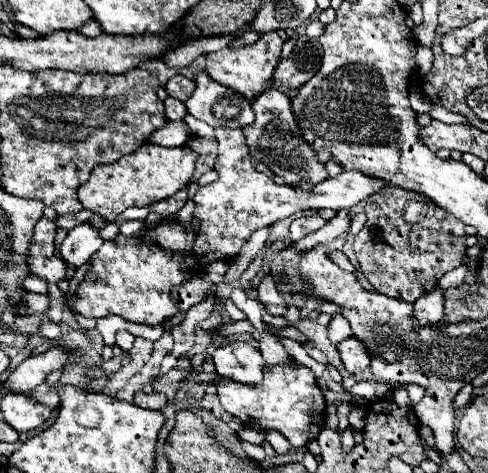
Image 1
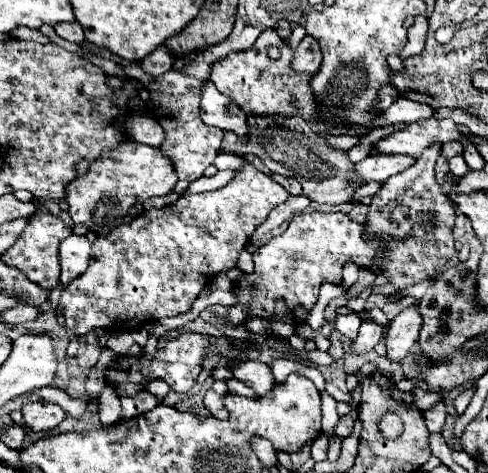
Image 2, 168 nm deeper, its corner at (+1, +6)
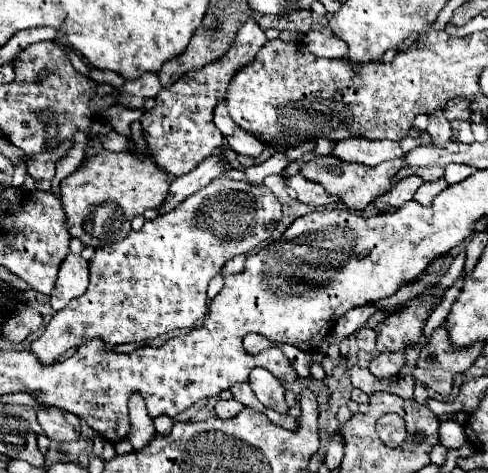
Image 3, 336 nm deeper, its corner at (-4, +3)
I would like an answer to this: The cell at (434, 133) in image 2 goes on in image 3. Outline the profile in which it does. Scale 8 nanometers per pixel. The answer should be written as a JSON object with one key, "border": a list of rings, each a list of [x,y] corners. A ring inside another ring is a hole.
{"border":[[[350,137],[350,139],[338,141],[334,145],[334,149],[330,151],[330,155],[334,155],[340,161],[346,161],[346,163],[362,163],[362,165],[376,167],[382,161],[406,155],[408,151],[412,151],[418,145],[420,145],[420,141],[412,139],[412,137],[406,137],[398,143],[392,143],[387,139],[386,141],[368,141],[368,139],[360,139],[360,137]]]}

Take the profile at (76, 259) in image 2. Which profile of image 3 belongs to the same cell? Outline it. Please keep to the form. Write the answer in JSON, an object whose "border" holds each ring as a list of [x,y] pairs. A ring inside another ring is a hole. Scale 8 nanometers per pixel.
{"border":[[[68,255],[58,271],[56,285],[50,293],[50,305],[54,311],[64,309],[72,299],[80,297],[88,289],[88,263],[80,255]]]}

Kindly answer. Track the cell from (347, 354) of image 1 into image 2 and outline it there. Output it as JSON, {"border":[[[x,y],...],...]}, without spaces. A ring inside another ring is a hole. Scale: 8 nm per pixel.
{"border":[[[363,322],[359,328],[357,338],[351,342],[351,350],[355,354],[367,354],[375,348],[375,344],[381,340],[383,336],[383,328],[375,322]]]}

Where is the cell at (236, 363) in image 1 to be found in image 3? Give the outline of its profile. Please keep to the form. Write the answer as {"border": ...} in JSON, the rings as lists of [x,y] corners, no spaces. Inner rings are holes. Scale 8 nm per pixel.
{"border":[[[252,369],[248,383],[266,409],[288,413],[288,405],[284,401],[284,387],[280,381],[276,381],[276,377],[272,377],[272,373],[268,373],[266,369]]]}

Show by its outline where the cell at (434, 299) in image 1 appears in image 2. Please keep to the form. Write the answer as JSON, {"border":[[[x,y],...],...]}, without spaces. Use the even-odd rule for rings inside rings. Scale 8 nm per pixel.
{"border":[[[417,304],[397,314],[391,320],[387,332],[387,356],[391,360],[403,360],[409,354],[409,350],[417,344],[421,328],[423,328],[423,316]]]}

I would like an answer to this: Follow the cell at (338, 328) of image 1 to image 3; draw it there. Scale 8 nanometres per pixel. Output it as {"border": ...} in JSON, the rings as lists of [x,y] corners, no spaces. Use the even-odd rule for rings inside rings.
{"border":[[[360,329],[358,333],[356,333],[356,343],[358,343],[358,347],[362,349],[362,351],[366,351],[366,353],[372,353],[374,351],[374,345],[376,345],[376,331],[374,329]]]}

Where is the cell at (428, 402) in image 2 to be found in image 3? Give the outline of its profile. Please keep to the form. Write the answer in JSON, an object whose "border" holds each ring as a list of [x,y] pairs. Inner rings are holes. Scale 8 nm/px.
{"border":[[[442,421],[440,423],[440,445],[450,449],[460,449],[466,443],[464,429],[456,421]]]}

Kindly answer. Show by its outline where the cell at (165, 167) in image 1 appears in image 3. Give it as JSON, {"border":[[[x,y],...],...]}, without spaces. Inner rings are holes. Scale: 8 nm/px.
{"border":[[[100,151],[98,155],[82,163],[70,177],[62,179],[60,183],[60,201],[62,201],[62,209],[66,215],[68,233],[80,239],[84,247],[94,247],[94,249],[106,243],[120,241],[130,233],[130,221],[136,215],[142,215],[146,209],[156,209],[164,203],[164,197],[168,195],[168,185],[170,185],[168,173],[162,171],[152,159],[144,155],[132,155],[128,151],[124,153]]]}

